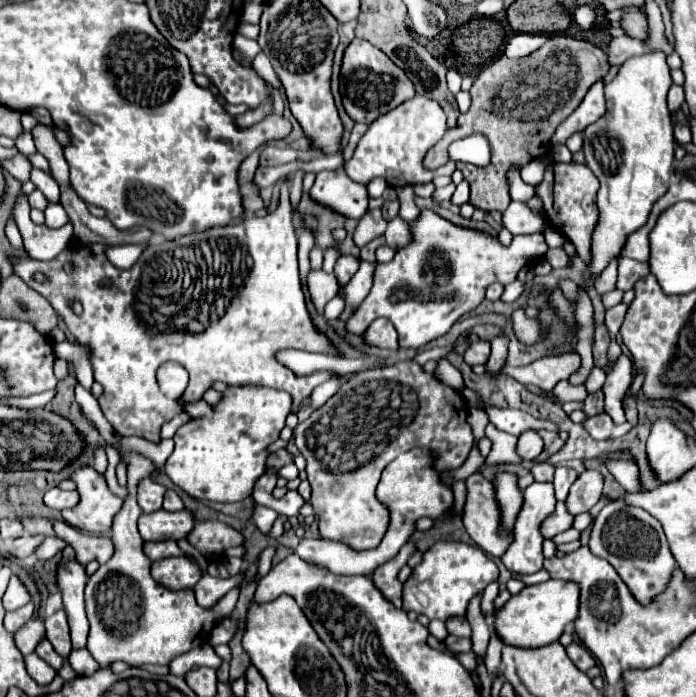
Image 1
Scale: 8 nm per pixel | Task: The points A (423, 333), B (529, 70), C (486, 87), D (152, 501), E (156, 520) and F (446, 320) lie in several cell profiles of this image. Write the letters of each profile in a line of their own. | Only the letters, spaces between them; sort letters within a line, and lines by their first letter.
A F
B C
D
E

